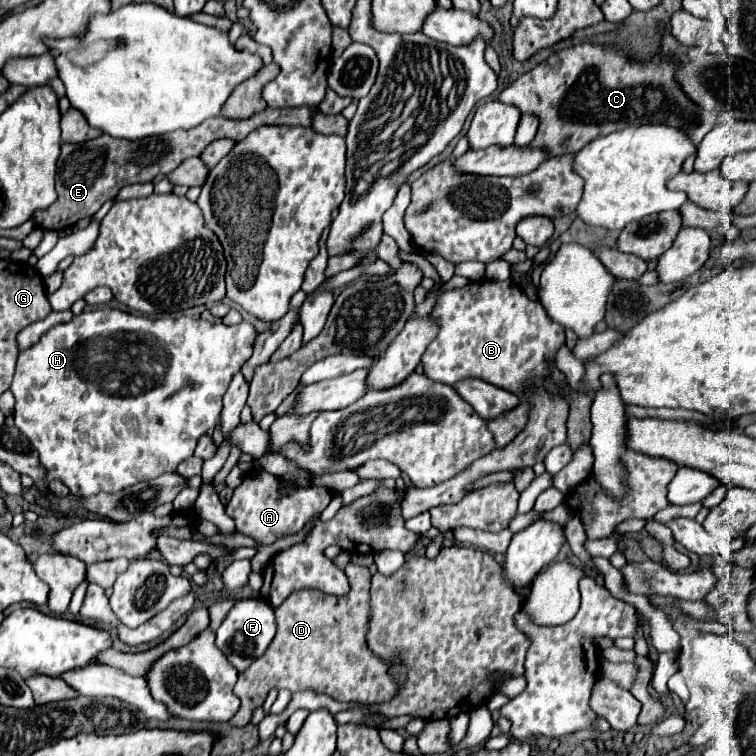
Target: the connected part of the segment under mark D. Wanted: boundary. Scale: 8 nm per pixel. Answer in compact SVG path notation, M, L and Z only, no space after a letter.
M349 564L345 568L345 574L349 578L351 590L345 596L331 596L323 594L319 590L303 590L291 594L287 600L283 600L281 606L273 608L275 610L275 622L277 622L277 634L267 648L267 652L247 668L247 672L239 674L239 680L235 684L235 694L241 700L239 712L229 720L231 726L243 728L251 722L253 710L263 706L267 694L271 688L289 688L291 692L303 692L303 690L313 690L317 694L327 694L339 702L367 702L367 704L379 704L379 702L389 702L393 700L401 686L395 682L391 676L391 664L381 660L377 654L371 652L367 646L367 626L371 620L371 596L369 596L369 586L371 586L371 574L369 568L365 566L355 566Z

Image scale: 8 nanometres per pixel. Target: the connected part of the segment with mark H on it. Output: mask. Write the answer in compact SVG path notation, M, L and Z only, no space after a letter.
M99 308L91 312L77 314L71 322L53 326L49 332L41 336L41 340L27 350L23 350L17 358L15 368L15 382L11 384L11 392L15 394L15 418L17 428L29 438L31 446L39 452L39 464L45 468L45 480L47 484L51 480L61 480L73 496L95 496L99 492L119 492L123 488L129 488L131 484L153 480L155 476L161 476L163 472L173 472L185 458L193 456L197 440L211 428L215 428L217 418L221 414L221 398L227 390L227 384L231 378L241 370L241 366L251 358L253 344L257 338L257 330L249 322L241 322L237 326L227 326L223 322L211 324L207 320L195 320L195 318L145 318L139 314L123 312L117 308Z

